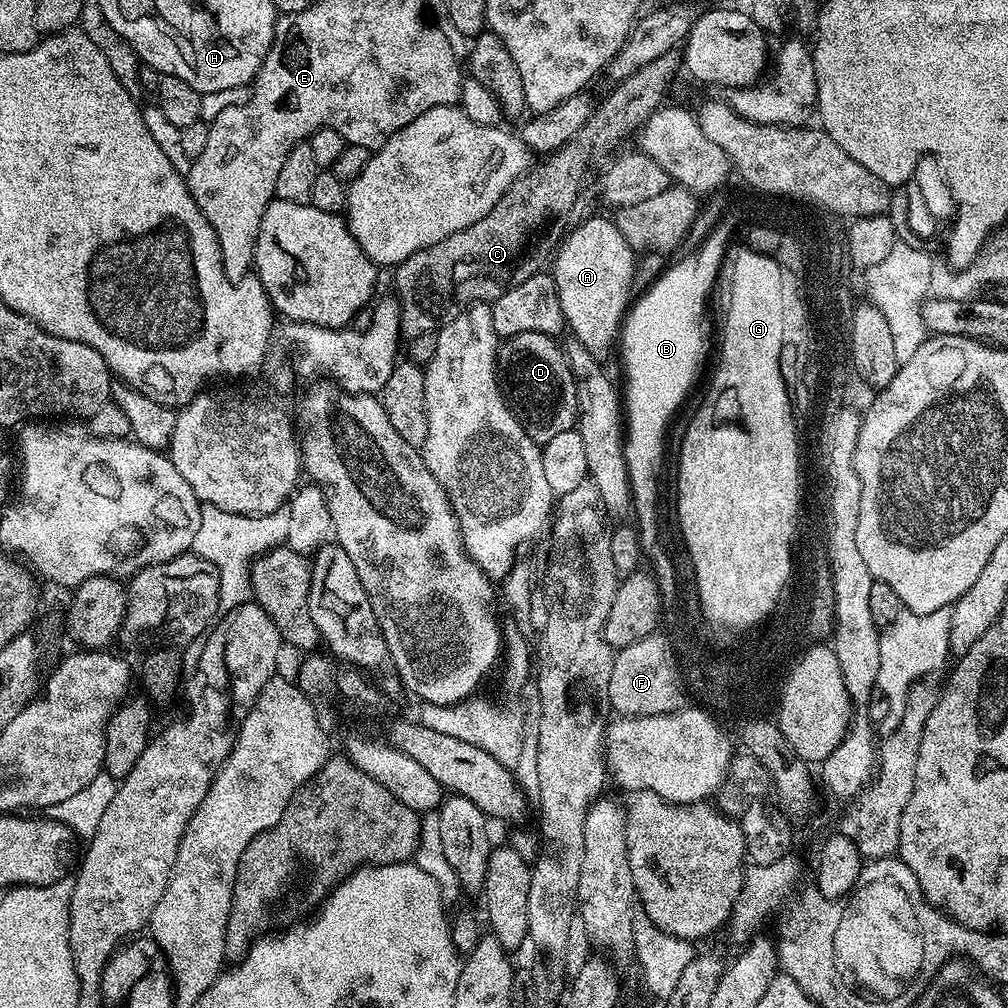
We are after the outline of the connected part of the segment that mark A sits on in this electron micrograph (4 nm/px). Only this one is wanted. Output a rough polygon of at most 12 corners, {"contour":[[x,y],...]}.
{"contour":[[613,221],[556,252],[567,331],[597,358],[617,343],[636,260]]}

